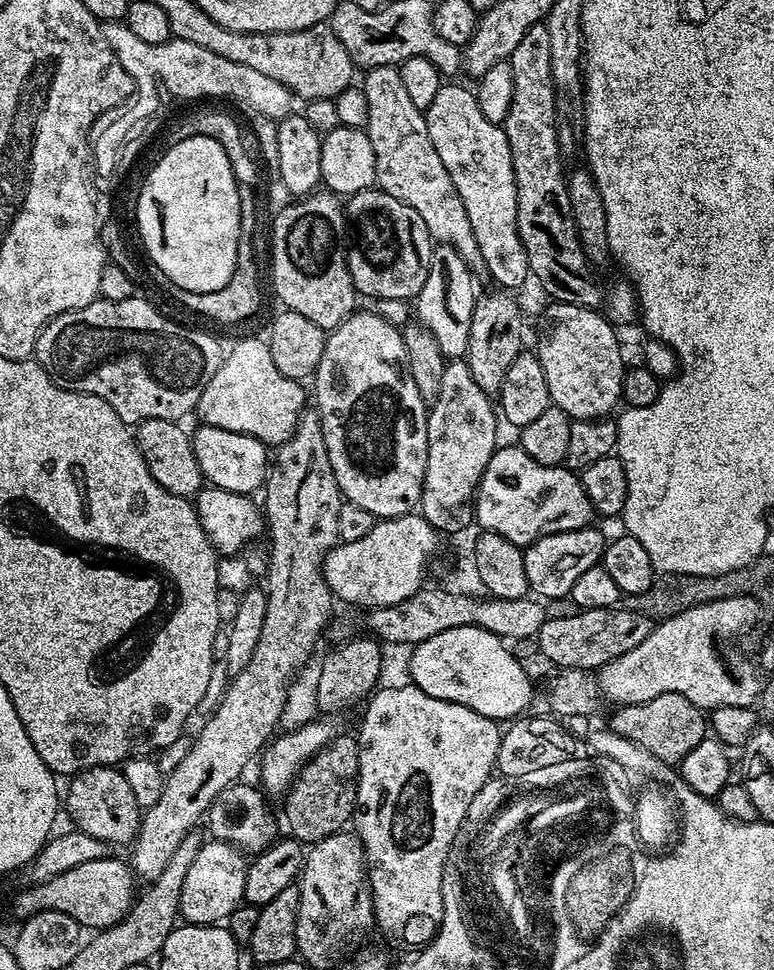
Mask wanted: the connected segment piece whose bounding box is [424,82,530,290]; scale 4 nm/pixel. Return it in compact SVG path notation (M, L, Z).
M456 82L441 83L434 102L430 102L424 112L430 142L434 142L434 150L438 150L438 158L442 158L442 166L446 166L458 190L462 206L466 206L486 272L500 283L497 285L501 289L517 290L530 280L530 273L526 250L518 234L518 202L510 142L503 127L482 114L475 91L452 83Z

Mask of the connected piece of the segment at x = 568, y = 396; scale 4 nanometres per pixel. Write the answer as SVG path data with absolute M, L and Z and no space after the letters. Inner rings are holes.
M552 302L549 303L549 305L549 308L540 316L540 325L536 328L536 345L534 345L536 357L542 362L542 374L546 374L549 401L551 401L555 407L561 408L572 420L599 420L607 417L609 413L611 413L608 411L610 411L615 404L619 405L621 403L622 378L624 377L624 370L626 367L626 361L620 357L620 340L616 337L617 329L607 316L601 314L595 308L583 308L582 306L562 304L559 302Z

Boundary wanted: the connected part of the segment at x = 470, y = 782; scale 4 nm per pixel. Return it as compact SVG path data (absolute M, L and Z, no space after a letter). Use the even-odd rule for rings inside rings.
M405 682L401 688L384 688L385 686L377 687L376 691L368 697L366 701L366 707L363 709L364 717L360 720L360 732L358 731L358 739L360 742L360 773L358 774L358 790L356 791L356 811L354 813L354 833L357 839L360 840L365 852L365 862L368 869L368 885L372 887L372 914L374 917L374 924L377 929L379 927L386 935L392 940L401 940L404 944L420 944L416 946L427 946L432 943L432 940L436 936L436 932L440 928L440 923L443 922L443 896L442 896L442 866L448 863L448 855L450 854L450 842L454 842L454 834L458 834L458 830L468 820L468 812L472 809L472 803L474 798L479 792L483 792L488 780L497 771L496 759L498 758L498 746L500 745L500 738L502 735L502 728L499 723L490 718L486 718L482 714L478 714L474 710L470 710L466 706L461 704L455 704L454 702L446 702L442 698L434 698L430 694L426 694L422 689L413 686L411 683Z

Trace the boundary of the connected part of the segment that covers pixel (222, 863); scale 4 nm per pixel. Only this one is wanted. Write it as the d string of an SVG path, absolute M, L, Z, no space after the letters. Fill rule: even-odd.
M220 840L201 843L186 880L182 885L179 915L190 924L215 924L227 921L236 908L245 903L246 870L249 861L239 848L231 848Z

